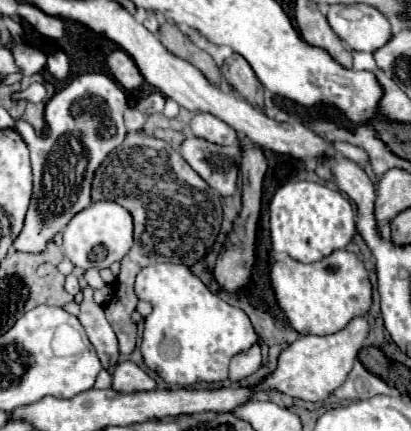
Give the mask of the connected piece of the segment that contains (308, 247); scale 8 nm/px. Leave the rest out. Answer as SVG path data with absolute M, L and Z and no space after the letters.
M289 181L269 203L269 235L273 251L287 253L301 263L315 263L337 249L345 249L355 235L355 213L345 195L313 181Z

